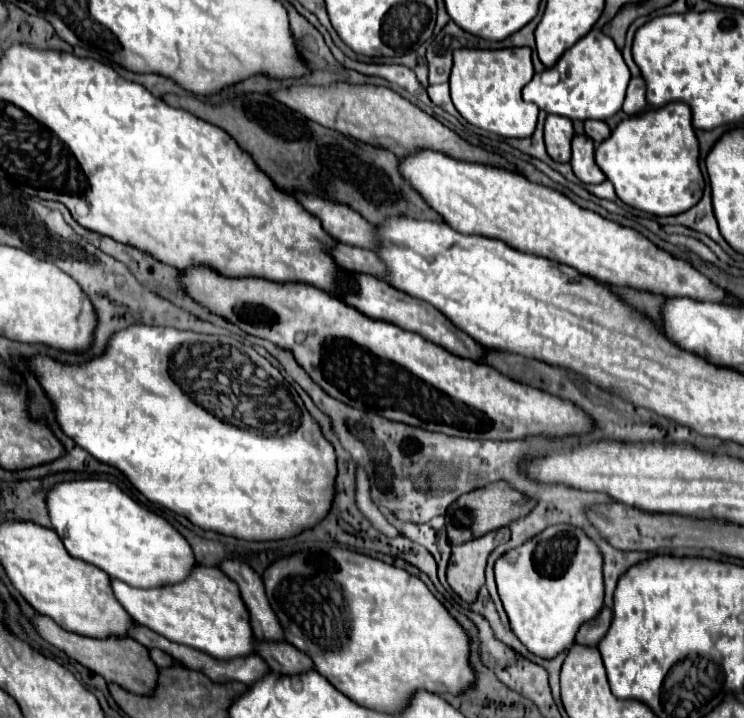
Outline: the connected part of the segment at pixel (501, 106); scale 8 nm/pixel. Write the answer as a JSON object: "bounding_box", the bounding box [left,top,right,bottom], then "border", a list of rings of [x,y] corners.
{"bounding_box":[450,48,538,138],"border":[[[502,48],[502,50],[468,50],[454,52],[454,68],[450,74],[450,92],[456,110],[482,130],[504,138],[528,138],[534,134],[538,120],[538,106],[522,100],[522,88],[532,80],[534,66],[530,48]]]}

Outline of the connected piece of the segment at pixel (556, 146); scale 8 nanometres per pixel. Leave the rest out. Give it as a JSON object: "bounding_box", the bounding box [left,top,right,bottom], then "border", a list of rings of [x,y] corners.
{"bounding_box":[544,116,574,162],"border":[[[548,116],[544,124],[546,150],[556,162],[570,162],[570,140],[574,136],[572,122],[564,116]]]}

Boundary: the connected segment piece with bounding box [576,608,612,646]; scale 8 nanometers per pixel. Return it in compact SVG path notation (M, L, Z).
M602 608L602 612L594 620L590 620L588 624L582 624L580 632L576 634L576 644L580 644L580 646L596 646L604 638L604 634L608 632L610 620L612 620L612 610Z

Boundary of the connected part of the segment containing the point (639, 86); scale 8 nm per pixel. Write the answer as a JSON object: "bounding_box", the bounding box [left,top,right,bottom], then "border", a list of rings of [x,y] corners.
{"bounding_box":[624,78,646,114],"border":[[[632,78],[628,84],[628,92],[626,92],[626,100],[624,100],[624,112],[626,114],[638,114],[646,108],[646,82],[644,78]]]}

